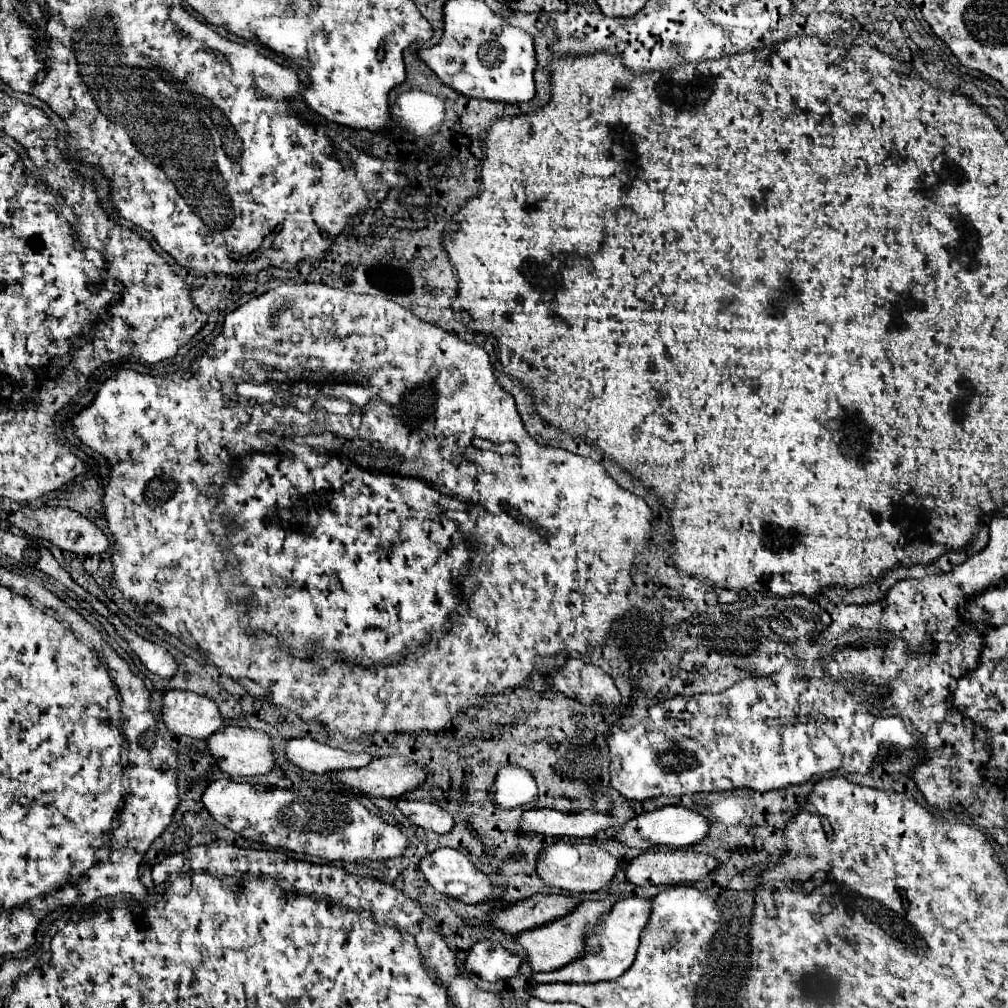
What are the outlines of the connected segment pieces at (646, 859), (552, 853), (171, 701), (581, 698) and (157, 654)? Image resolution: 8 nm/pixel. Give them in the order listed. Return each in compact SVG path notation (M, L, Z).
M679 849L679 851L645 851L639 857L635 857L627 869L625 877L629 883L639 887L649 885L671 885L671 883L695 883L705 879L713 869L717 867L717 861L711 855L697 853L693 849Z
M557 841L547 845L539 859L537 859L537 875L549 885L549 887L559 887L571 893L583 893L583 891L599 891L603 885L607 885L615 871L619 867L619 861L599 849L597 845L585 845L585 843L567 843L567 841Z
M165 691L161 717L171 733L195 739L207 739L225 727L217 703L193 691Z
M569 658L567 664L555 673L553 685L569 699L583 705L619 705L621 695L613 679L595 665L585 665L581 659Z
M93 603L93 605L97 607L97 613L101 613L105 619L109 619L109 623L111 623L111 625L117 629L117 633L129 643L129 647L133 649L133 653L141 659L141 663L143 663L151 673L155 673L155 675L159 675L159 677L163 677L163 679L175 675L177 663L175 663L175 659L173 659L163 647L145 641L145 639L139 637L135 631L131 631L129 627L125 627L115 615L111 615L111 613L107 611L105 605L101 605L101 603Z

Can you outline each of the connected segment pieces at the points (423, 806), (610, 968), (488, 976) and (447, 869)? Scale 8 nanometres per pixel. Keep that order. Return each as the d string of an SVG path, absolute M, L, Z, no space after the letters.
M397 801L399 811L417 827L423 827L427 831L435 833L449 833L453 829L453 817L445 809L433 805L433 803L423 803L423 801Z
M627 897L627 899L617 901L613 909L609 909L609 913L605 913L605 917L599 919L595 929L585 935L587 947L585 947L585 953L579 957L579 961L573 961L561 969L555 969L553 973L533 973L533 981L535 983L577 983L577 981L597 983L597 981L617 979L635 961L639 935L649 919L649 913L651 913L649 899Z
M491 941L475 943L465 959L465 969L489 983L515 977L519 965L521 959L515 953L509 953L507 949Z
M437 849L429 855L425 855L417 869L425 875L425 879L429 881L429 885L439 891L439 893L445 893L447 897L453 897L453 899L459 899L463 903L483 903L483 901L489 901L491 899L491 893L493 893L493 885L489 883L487 875L483 875L479 869L475 869L475 865L471 863L471 859L455 849Z

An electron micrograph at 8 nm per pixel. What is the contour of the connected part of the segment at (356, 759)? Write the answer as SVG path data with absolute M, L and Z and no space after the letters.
M295 737L287 739L285 755L289 763L297 765L307 773L327 773L341 769L357 769L369 765L373 759L367 753L349 753L343 749L333 749L329 745L317 743L311 737Z

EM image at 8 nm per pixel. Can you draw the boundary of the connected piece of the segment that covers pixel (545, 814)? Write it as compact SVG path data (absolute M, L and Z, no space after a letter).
M529 809L521 813L521 829L545 837L591 837L613 825L613 817L595 811L563 813L557 809Z

